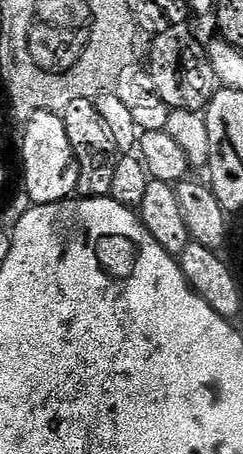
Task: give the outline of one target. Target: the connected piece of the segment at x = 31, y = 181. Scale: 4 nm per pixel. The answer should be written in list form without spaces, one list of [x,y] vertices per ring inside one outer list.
[[[38,111],[33,113],[31,119],[26,120],[25,126],[27,127],[23,131],[23,183],[21,183],[22,190],[29,193],[32,204],[37,203],[60,203],[62,199],[72,198],[79,190],[79,163],[75,160],[75,154],[73,153],[73,145],[69,145],[69,133],[65,133],[65,121],[62,114],[53,111]]]

